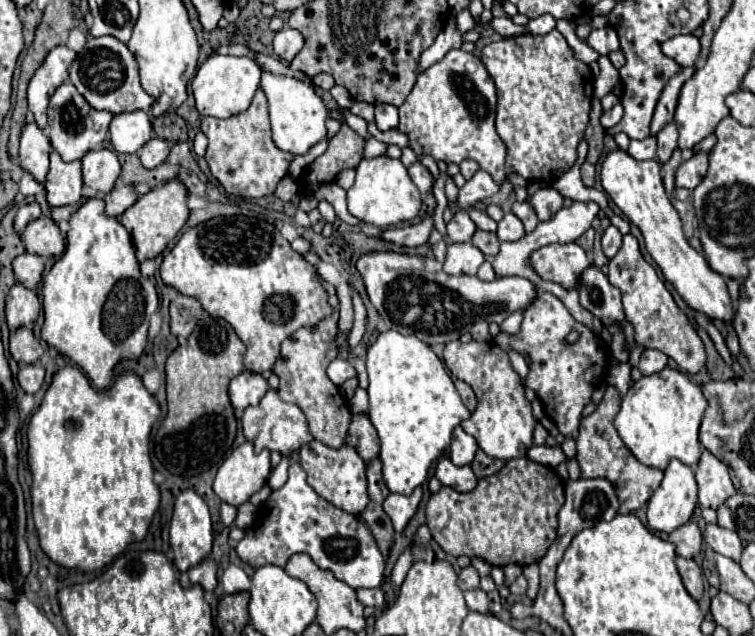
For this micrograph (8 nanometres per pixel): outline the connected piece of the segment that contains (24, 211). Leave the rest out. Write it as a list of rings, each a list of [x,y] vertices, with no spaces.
[[[27,203],[25,207],[19,209],[17,221],[15,221],[15,231],[21,235],[23,229],[25,229],[25,225],[31,223],[31,221],[35,221],[37,217],[41,217],[41,209],[39,209],[39,205],[37,205],[37,203]]]

